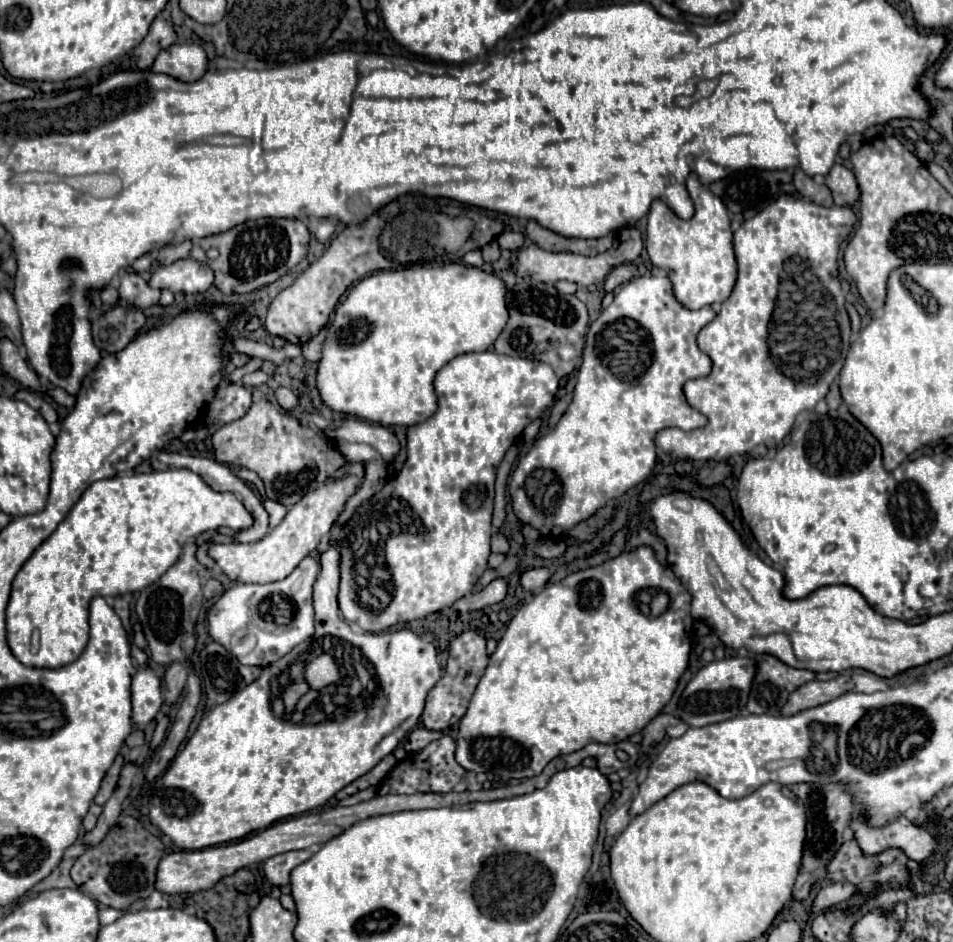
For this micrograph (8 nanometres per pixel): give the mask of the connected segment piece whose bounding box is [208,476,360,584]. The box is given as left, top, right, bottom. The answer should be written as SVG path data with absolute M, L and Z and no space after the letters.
M344 476L332 484L324 484L308 492L300 502L296 502L294 508L286 514L286 518L262 540L254 544L212 544L208 554L224 570L224 574L236 582L268 584L284 580L306 556L310 556L310 552L318 548L322 536L330 532L346 500L358 490L358 484L360 480L356 476Z

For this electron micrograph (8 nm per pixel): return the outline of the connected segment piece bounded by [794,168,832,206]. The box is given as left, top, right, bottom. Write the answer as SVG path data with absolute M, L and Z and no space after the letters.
M796 168L796 172L794 172L794 186L804 198L808 198L820 206L832 206L830 188L826 188L826 184L820 184L820 180L806 176L800 168Z

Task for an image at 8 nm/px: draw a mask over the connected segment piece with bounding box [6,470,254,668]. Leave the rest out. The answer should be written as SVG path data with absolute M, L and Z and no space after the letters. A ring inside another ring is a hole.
M190 470L120 474L94 482L74 504L66 520L60 522L54 534L28 558L12 582L12 594L6 608L6 632L12 654L24 666L34 668L62 668L74 662L82 654L82 648L86 648L90 634L88 604L92 598L138 592L154 584L154 580L176 564L188 540L220 526L244 530L252 524L254 518L234 494L214 492ZM34 630L40 632L40 644L34 642Z

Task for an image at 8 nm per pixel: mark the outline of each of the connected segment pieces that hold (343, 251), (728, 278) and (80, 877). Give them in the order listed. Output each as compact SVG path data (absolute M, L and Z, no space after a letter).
M362 224L342 230L328 250L302 276L298 276L290 288L282 290L274 298L266 316L266 330L272 336L280 336L292 344L304 344L312 340L328 324L328 318L338 306L340 298L356 280L362 280L374 270L392 268L392 264L378 252L378 230L378 226L364 230Z
M694 172L688 176L688 192L696 206L696 214L690 220L678 218L660 199L652 202L648 214L646 250L652 264L668 274L676 300L688 310L698 310L714 302L724 302L730 296L736 284L738 268L726 206L708 190L708 186L700 184Z
M122 816L100 844L88 846L76 860L72 866L72 880L98 904L126 910L130 904L148 898L156 890L156 870L164 854L164 844L156 836L152 836L136 818Z

